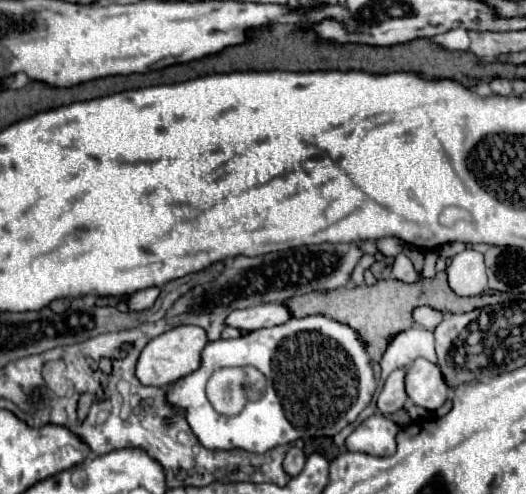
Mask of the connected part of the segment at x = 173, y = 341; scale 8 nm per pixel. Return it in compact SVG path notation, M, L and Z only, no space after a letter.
M177 326L171 332L165 332L157 338L153 338L141 352L137 366L135 366L135 374L137 380L143 386L159 386L165 388L169 384L173 384L175 380L195 372L201 364L201 350L207 344L207 336L205 330L199 326Z

